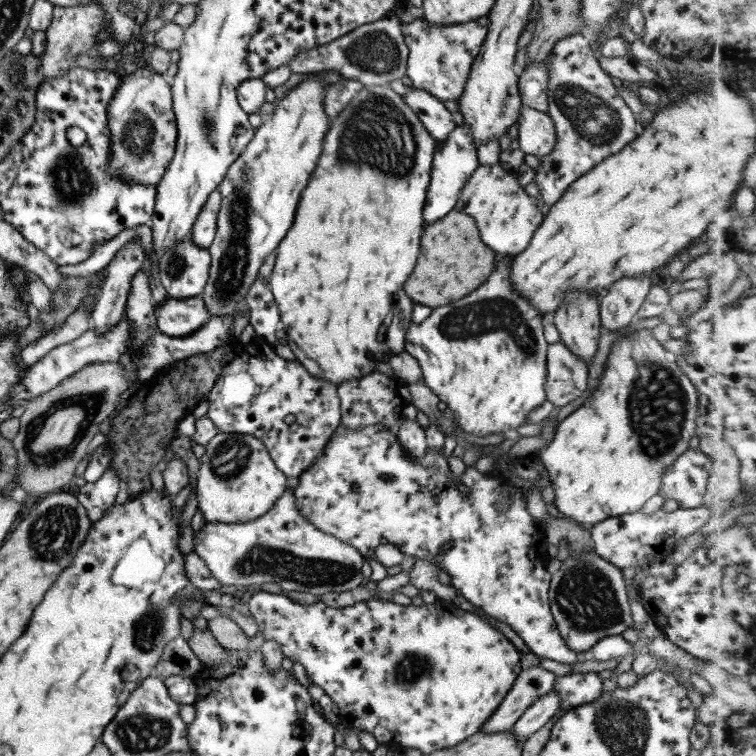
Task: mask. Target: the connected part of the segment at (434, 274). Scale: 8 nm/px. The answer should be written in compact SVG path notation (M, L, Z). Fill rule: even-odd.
M454 208L441 220L427 226L421 234L421 252L417 256L415 268L405 280L405 294L423 306L435 308L459 300L461 296L473 292L489 272L493 270L493 252L481 244L479 232L471 216L457 212Z

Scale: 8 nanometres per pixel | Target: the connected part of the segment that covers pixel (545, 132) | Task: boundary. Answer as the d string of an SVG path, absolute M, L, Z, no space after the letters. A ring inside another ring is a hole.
M520 106L517 123L517 144L523 154L543 156L555 146L555 129L547 112Z

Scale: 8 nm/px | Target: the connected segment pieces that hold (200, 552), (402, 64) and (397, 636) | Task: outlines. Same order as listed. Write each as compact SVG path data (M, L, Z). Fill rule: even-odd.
M288 479L285 492L275 500L273 508L265 515L245 524L207 524L193 532L194 552L204 563L211 576L222 586L244 588L253 584L277 584L281 592L295 591L312 595L323 595L329 592L345 592L360 586L367 577L364 559L356 548L341 542L337 537L315 529L309 521L297 513L292 495L293 482Z
M396 16L363 24L328 44L308 48L298 52L286 65L292 73L311 73L333 70L347 80L356 80L364 86L387 85L391 80L399 80L406 71L408 50L405 47L399 20Z
M259 591L247 598L247 602L247 608L257 623L258 630L262 632L263 640L275 640L279 643L282 656L289 658L292 662L299 662L303 666L307 678L310 678L313 685L318 685L324 690L333 704L339 708L340 715L355 719L354 732L369 732L379 744L392 738L401 747L416 748L422 755L442 748L451 748L480 731L483 723L499 706L521 670L519 651L502 633L474 613L459 608L445 609L438 600L431 604L423 603L420 606L411 604L403 606L388 600L364 600L345 608L329 608L318 600L311 605L301 605L284 595Z

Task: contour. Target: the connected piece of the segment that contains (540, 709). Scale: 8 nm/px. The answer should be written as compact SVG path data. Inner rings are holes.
M555 689L535 699L519 716L510 731L522 744L533 732L538 731L561 706L562 698Z

